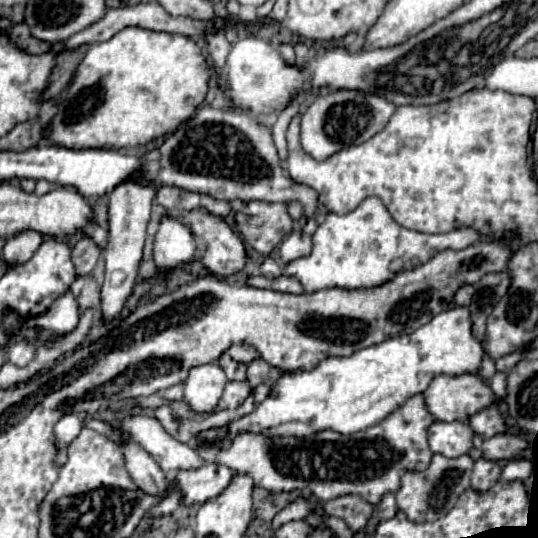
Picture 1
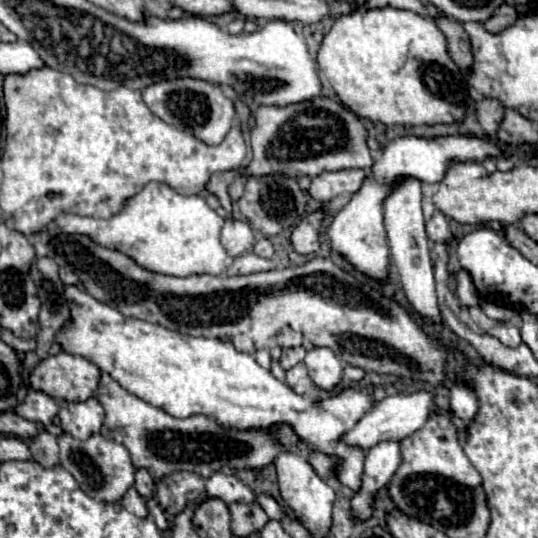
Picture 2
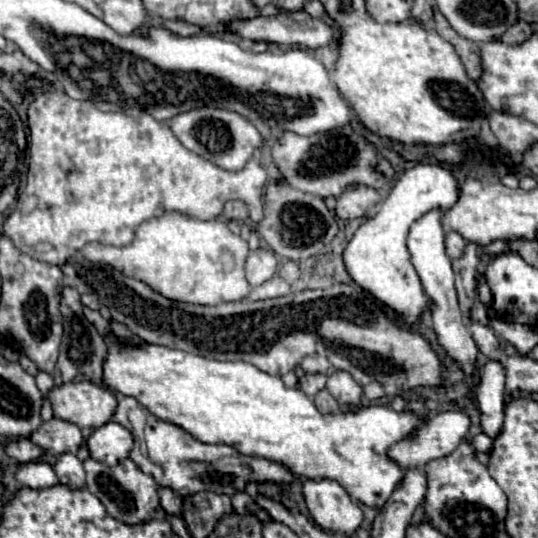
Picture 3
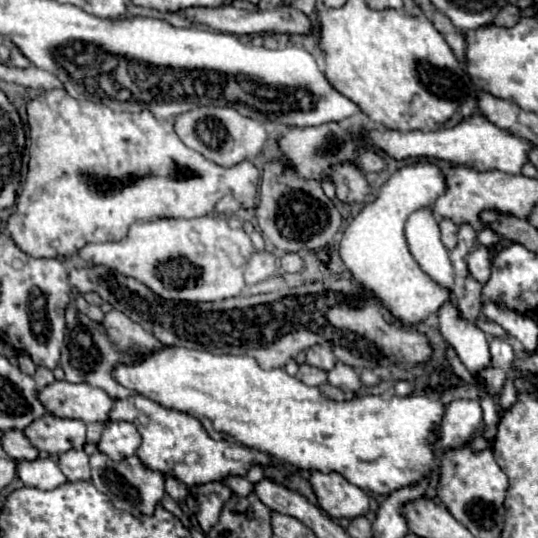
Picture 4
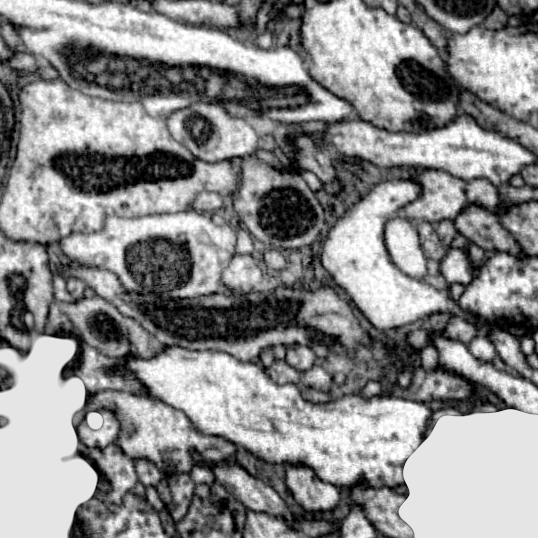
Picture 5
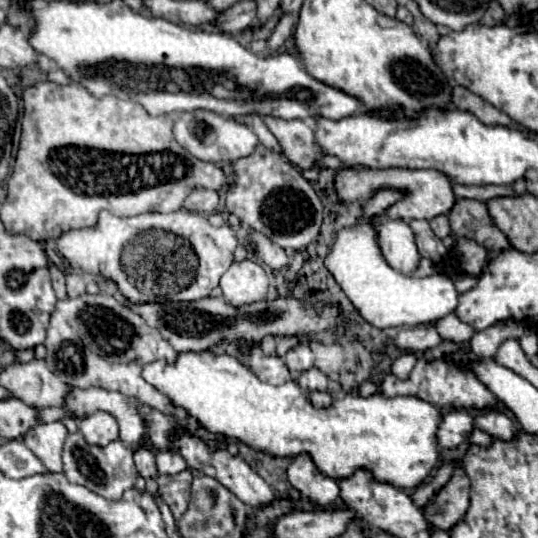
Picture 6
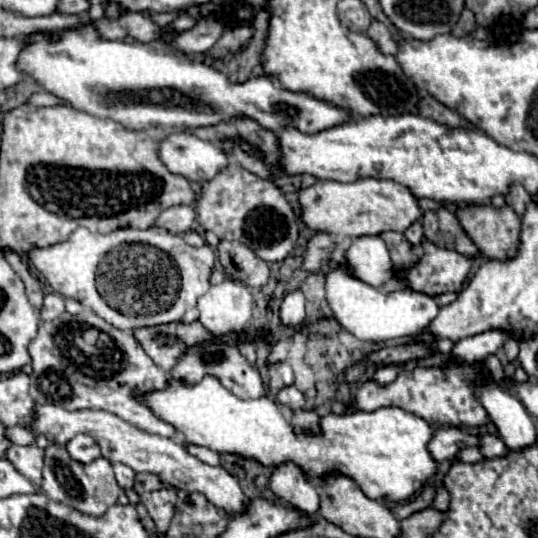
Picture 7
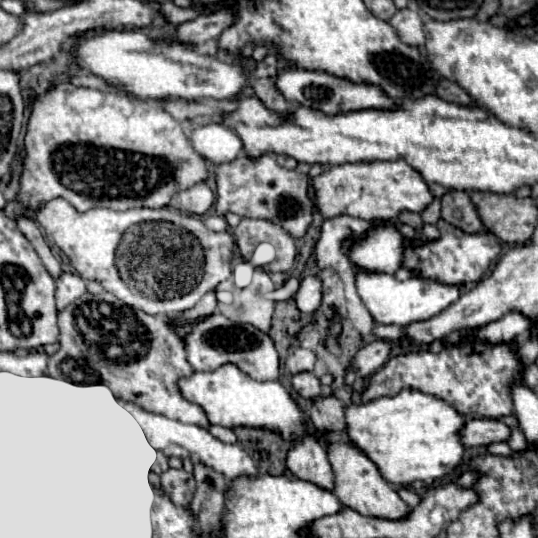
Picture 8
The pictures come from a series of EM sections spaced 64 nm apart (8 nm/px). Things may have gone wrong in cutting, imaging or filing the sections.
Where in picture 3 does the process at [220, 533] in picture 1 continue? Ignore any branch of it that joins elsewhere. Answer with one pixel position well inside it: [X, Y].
[331, 507]

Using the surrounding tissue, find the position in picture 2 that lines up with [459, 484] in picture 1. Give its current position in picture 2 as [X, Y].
[71, 467]

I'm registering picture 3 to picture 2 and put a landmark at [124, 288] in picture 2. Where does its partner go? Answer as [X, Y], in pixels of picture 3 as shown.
[149, 315]

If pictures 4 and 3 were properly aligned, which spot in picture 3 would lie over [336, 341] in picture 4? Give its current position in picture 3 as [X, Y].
[334, 349]

